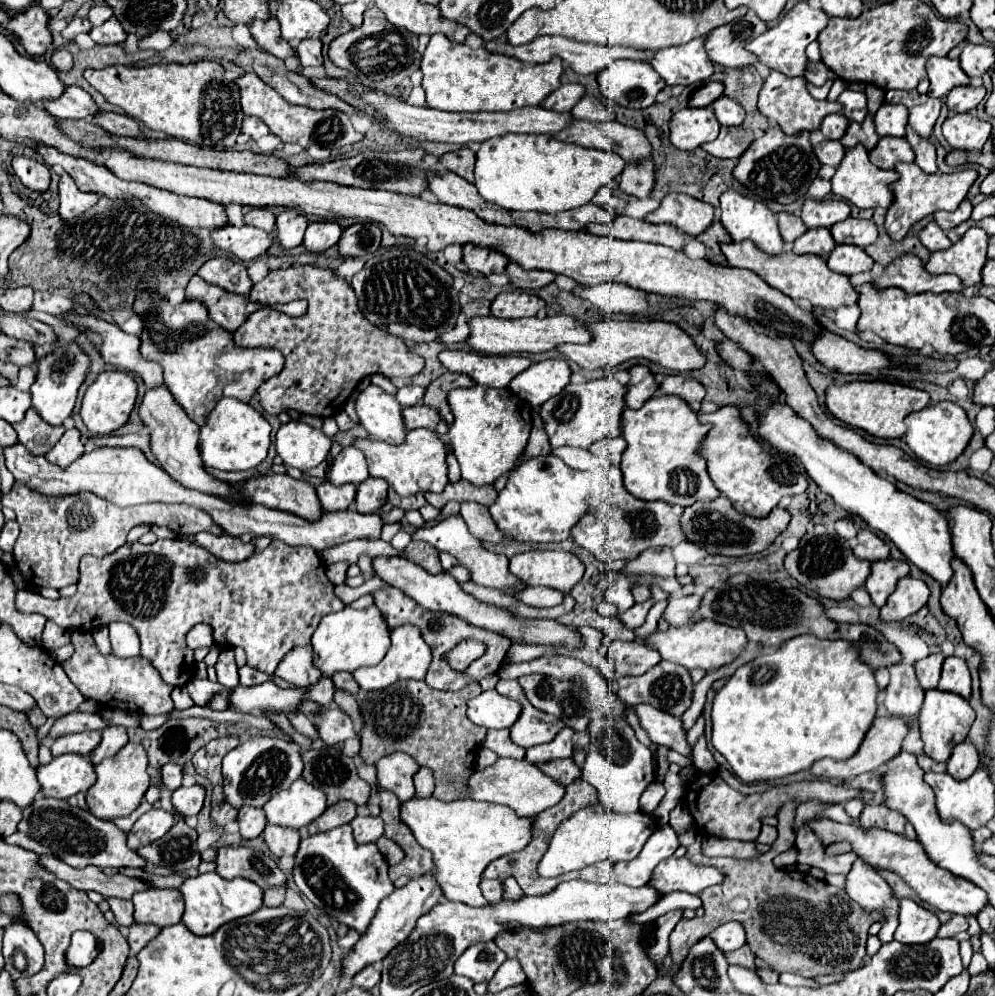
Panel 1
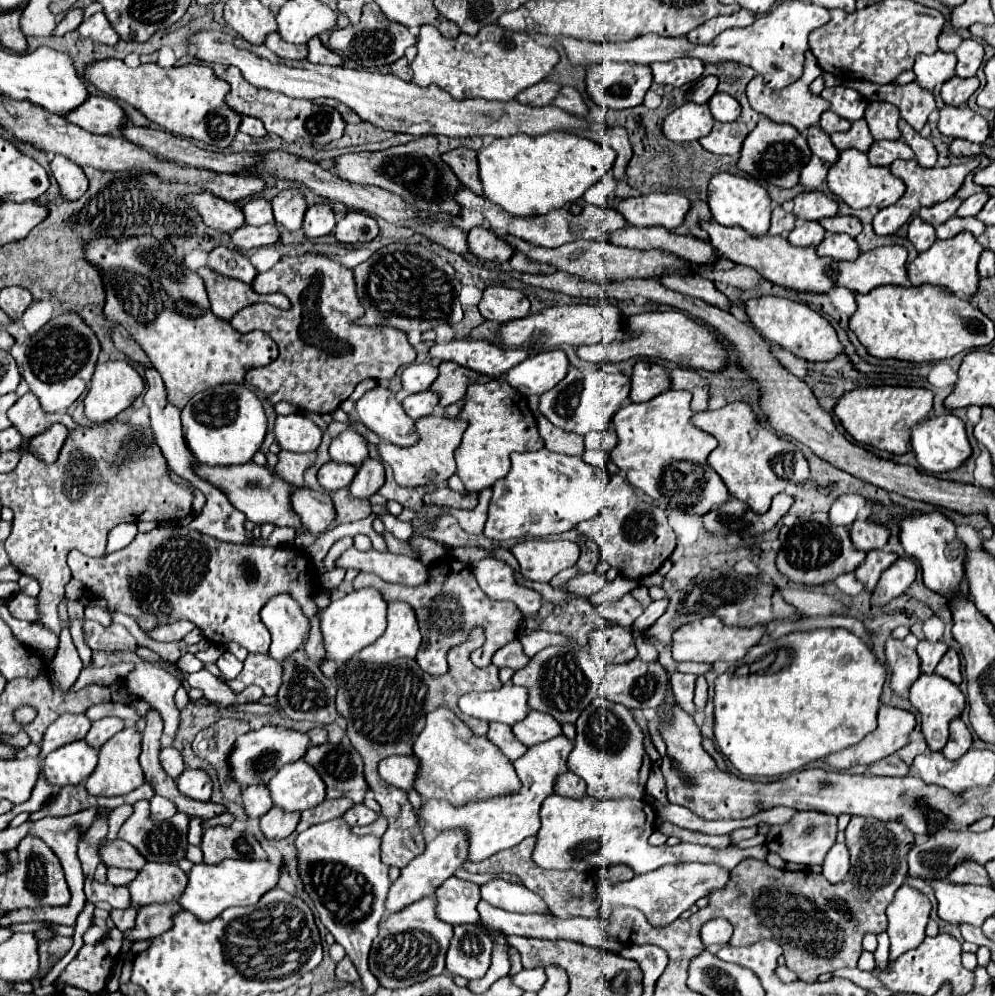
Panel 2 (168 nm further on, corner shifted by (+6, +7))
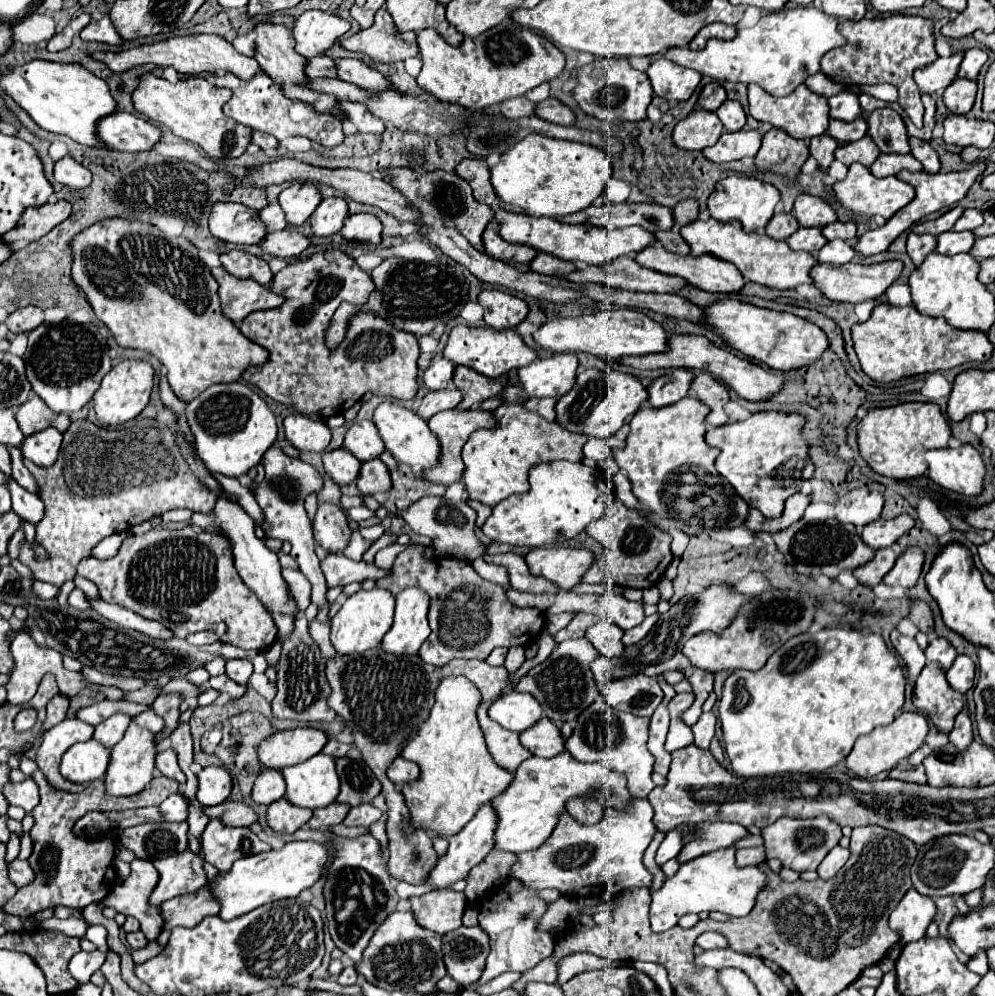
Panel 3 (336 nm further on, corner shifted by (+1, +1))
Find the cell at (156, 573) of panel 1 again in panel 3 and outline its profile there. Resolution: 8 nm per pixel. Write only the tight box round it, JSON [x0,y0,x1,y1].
[78,527,276,649]

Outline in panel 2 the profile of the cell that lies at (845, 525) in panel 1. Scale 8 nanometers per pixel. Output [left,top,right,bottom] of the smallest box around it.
[829,495,867,527]

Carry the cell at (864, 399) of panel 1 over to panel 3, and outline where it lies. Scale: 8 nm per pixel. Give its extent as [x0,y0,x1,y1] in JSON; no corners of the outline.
[858,403,950,481]

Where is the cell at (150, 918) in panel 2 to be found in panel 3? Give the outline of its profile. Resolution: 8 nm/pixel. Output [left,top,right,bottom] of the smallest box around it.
[162,883,218,929]

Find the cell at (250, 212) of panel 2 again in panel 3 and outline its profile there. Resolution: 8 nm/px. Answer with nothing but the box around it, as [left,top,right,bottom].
[260,203,288,233]

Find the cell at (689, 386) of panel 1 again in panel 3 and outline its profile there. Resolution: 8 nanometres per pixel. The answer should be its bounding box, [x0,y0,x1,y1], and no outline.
[690,373,730,427]

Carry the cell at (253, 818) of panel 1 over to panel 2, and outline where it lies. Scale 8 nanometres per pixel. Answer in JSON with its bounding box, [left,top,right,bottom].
[241,785,273,817]

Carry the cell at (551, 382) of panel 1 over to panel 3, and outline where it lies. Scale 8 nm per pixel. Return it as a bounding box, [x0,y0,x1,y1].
[518,353,576,397]

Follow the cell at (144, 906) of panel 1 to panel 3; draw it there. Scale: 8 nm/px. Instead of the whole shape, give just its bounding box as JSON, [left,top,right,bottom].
[150,849,208,905]

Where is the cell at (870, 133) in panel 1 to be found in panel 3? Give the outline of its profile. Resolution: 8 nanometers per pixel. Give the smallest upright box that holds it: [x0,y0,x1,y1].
[834,135,880,167]

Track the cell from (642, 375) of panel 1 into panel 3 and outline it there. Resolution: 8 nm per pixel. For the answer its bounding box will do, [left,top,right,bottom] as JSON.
[648,369,694,407]

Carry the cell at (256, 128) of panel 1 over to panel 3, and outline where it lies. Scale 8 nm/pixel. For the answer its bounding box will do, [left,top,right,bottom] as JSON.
[252,131,278,151]

